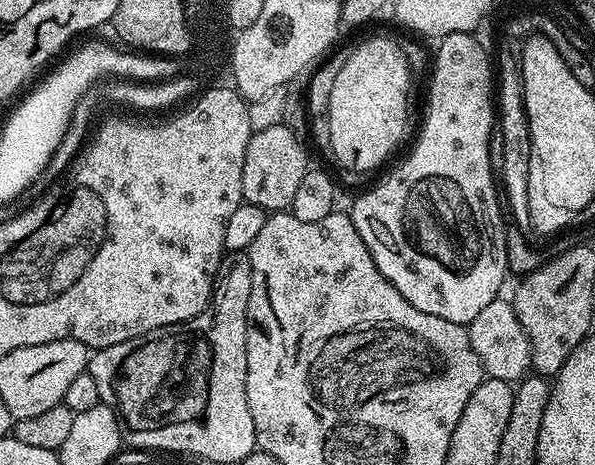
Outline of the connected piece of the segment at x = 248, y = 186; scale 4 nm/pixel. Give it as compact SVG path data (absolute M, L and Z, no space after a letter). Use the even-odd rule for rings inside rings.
M283 124L251 133L242 173L242 201L245 205L273 212L285 211L292 204L292 196L296 196L296 187L300 185L300 180L304 180L308 163L301 140L288 126Z

